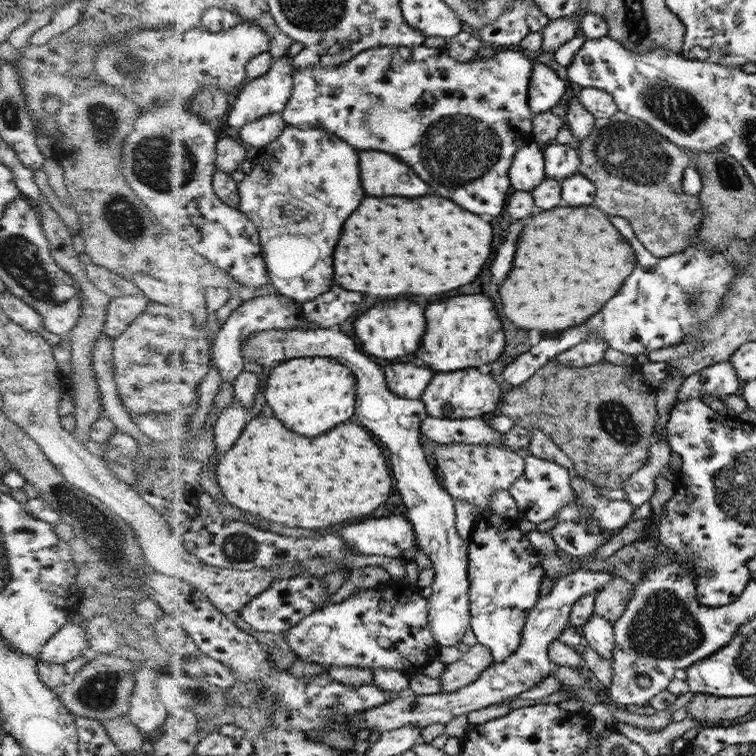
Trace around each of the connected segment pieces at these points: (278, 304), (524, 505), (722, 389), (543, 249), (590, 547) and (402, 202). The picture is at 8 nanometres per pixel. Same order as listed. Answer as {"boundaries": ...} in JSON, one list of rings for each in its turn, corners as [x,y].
{"boundaries":[[[[282,294],[278,295],[266,295],[261,297],[254,297],[249,301],[241,304],[232,314],[231,317],[220,327],[214,336],[213,339],[213,348],[212,355],[217,368],[221,371],[221,376],[223,377],[222,382],[233,382],[239,378],[239,376],[244,372],[246,368],[247,360],[244,358],[244,343],[248,338],[253,334],[256,334],[260,331],[265,330],[274,330],[274,329],[302,329],[302,324],[306,324],[309,319],[303,311],[303,305],[291,296],[286,296]]],[[[527,448],[518,449],[515,454],[520,455],[525,463],[522,476],[516,478],[514,484],[508,489],[508,493],[512,495],[518,507],[517,521],[524,519],[536,524],[544,522],[558,514],[563,506],[575,502],[568,469],[554,462],[536,458]]],[[[730,360],[719,362],[718,365],[707,366],[700,373],[685,377],[679,386],[677,402],[710,394],[722,399],[742,390],[742,380]]],[[[595,205],[578,208],[561,206],[562,208],[544,210],[532,216],[530,224],[524,226],[516,242],[518,248],[512,274],[504,280],[500,288],[504,314],[524,330],[561,332],[580,326],[586,318],[601,310],[614,294],[619,293],[624,280],[634,272],[638,261],[631,244],[618,234],[608,216]]],[[[592,514],[579,521],[557,524],[553,535],[564,551],[578,558],[587,558],[588,554],[610,540],[613,531],[605,529]]],[[[366,198],[364,206],[348,220],[344,238],[336,252],[336,280],[354,292],[374,294],[380,298],[414,294],[434,296],[456,290],[476,280],[492,252],[492,226],[476,214],[456,206],[448,198]]]]}

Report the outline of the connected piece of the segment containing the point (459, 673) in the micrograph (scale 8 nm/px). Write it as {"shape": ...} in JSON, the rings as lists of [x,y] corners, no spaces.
{"shape":[[[482,643],[470,647],[459,660],[449,664],[442,672],[439,680],[443,693],[459,690],[478,680],[480,674],[493,663],[492,656],[492,651]]]}

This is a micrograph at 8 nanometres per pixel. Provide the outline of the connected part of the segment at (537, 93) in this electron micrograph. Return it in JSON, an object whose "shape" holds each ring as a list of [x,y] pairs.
{"shape":[[[534,62],[530,80],[530,107],[535,113],[546,113],[566,92],[566,82],[558,78],[558,74],[548,65]]]}

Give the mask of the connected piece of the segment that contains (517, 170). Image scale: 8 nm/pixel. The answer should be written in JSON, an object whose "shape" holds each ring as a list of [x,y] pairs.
{"shape":[[[536,141],[518,150],[511,164],[511,182],[514,191],[532,192],[544,180],[544,154]]]}

